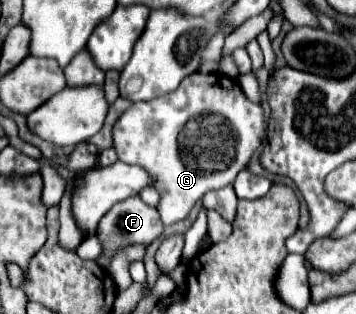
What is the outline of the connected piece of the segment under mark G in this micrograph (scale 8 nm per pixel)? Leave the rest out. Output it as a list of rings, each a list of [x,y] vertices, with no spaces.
[[[192,73],[186,77],[176,91],[156,97],[144,103],[132,103],[128,111],[114,123],[112,127],[114,149],[122,163],[136,163],[152,177],[160,177],[160,185],[156,185],[162,195],[158,213],[164,226],[170,226],[186,219],[194,203],[202,199],[208,191],[222,189],[234,181],[234,177],[248,165],[250,157],[267,137],[264,122],[264,109],[246,99],[238,81],[226,77],[224,73]]]

